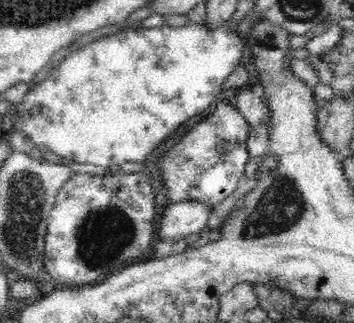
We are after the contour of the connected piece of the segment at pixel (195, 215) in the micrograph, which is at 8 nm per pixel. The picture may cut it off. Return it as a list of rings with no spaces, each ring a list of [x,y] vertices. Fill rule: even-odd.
[[[199,201],[164,203],[158,214],[157,240],[176,241],[207,232],[212,210],[213,207],[205,207]]]

